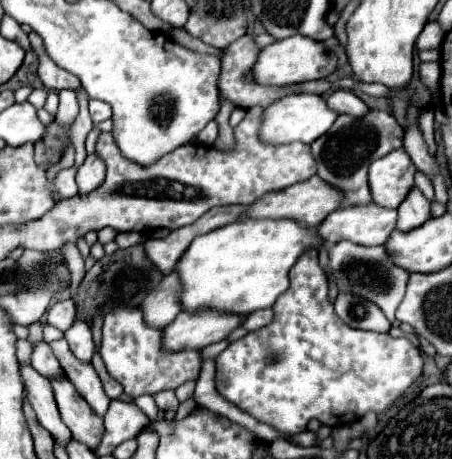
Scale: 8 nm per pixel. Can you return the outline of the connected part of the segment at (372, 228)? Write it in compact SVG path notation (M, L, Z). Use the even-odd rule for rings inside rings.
M371 202L369 206L341 206L323 220L317 232L327 244L351 240L363 246L377 246L387 242L395 224L397 210L381 208Z

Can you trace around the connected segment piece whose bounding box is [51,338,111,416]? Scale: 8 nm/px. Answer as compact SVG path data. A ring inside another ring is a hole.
M65 338L57 340L57 342L51 342L51 348L53 348L63 372L75 384L77 392L89 402L89 406L95 410L95 414L105 416L111 400L105 394L105 390L101 386L101 380L97 378L97 372L93 370L93 366L87 364L87 362L77 362L77 358L69 350L69 344L65 342Z

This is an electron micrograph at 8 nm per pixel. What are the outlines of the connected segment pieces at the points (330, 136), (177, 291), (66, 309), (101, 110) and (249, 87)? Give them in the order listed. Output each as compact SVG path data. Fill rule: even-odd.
M369 110L365 118L341 114L331 126L331 130L311 144L311 150L317 160L317 176L345 192L343 204L369 204L371 202L371 192L367 184L369 164L401 146L403 128L395 122L395 118L383 110Z
M177 270L167 274L161 284L147 294L141 302L145 322L149 326L167 326L183 310L181 306L181 282Z
M69 298L53 304L47 312L47 322L65 332L75 322L75 302Z
M89 100L89 112L91 112L93 122L103 122L103 120L111 118L111 106L107 106L105 102L99 102L99 100Z
M245 34L241 36L237 42L233 42L229 48L223 50L221 54L221 76L219 76L219 92L221 92L221 98L223 100L229 100L235 108L251 108L251 106L261 106L261 108L267 108L271 106L275 100L281 100L281 96L289 96L293 94L293 90L289 86L279 86L279 90L273 90L269 86L263 86L263 84L257 84L257 82L251 82L247 80L247 74L251 72L251 68L255 66L257 62L257 56L259 56L261 48L255 44L255 38L251 34Z

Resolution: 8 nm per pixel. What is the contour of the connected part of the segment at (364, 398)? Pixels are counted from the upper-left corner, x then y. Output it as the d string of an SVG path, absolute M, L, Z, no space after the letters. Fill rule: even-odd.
M317 250L301 254L289 272L291 288L281 294L273 306L275 320L245 338L231 342L221 356L217 356L215 388L217 392L255 420L273 426L285 436L299 434L307 428L309 420L319 420L323 426L343 426L359 420L367 412L385 412L405 390L421 376L423 358L407 338L391 338L389 334L365 332L349 328L337 318L329 302L327 278L319 266Z

